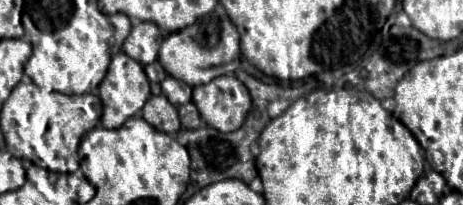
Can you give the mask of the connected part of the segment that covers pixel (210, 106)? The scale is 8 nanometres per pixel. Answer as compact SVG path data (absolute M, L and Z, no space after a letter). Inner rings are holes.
M221 75L207 85L193 87L193 103L209 127L229 133L243 125L251 95L235 75Z

